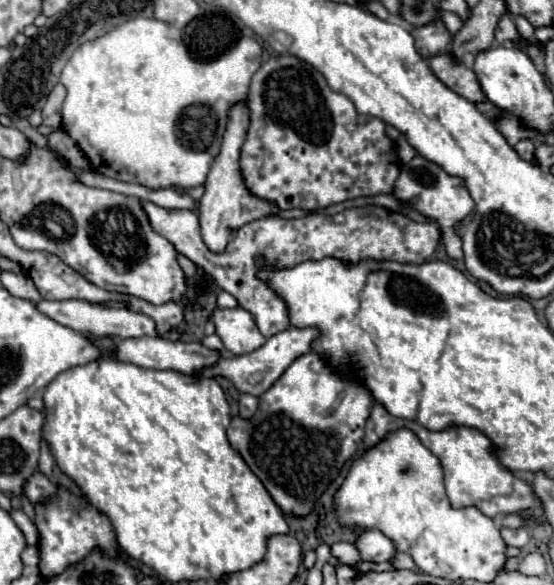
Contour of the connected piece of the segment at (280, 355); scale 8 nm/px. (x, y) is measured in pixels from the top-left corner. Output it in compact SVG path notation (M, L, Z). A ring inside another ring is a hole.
M290 327L282 333L276 333L272 335L270 339L266 339L266 343L258 349L258 351L252 351L248 355L240 355L240 357L222 357L220 363L212 369L206 369L204 375L208 377L218 377L218 375L224 375L228 377L240 393L250 393L254 397L260 397L264 391L268 391L276 379L282 375L282 371L286 371L286 367L300 355L304 353L310 353L312 351L312 343L314 339L318 339L318 329L316 327ZM252 377L258 377L258 383L252 381Z

